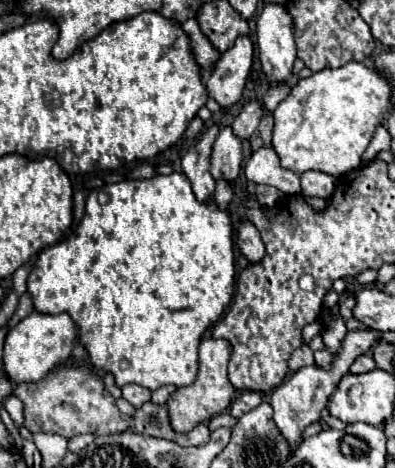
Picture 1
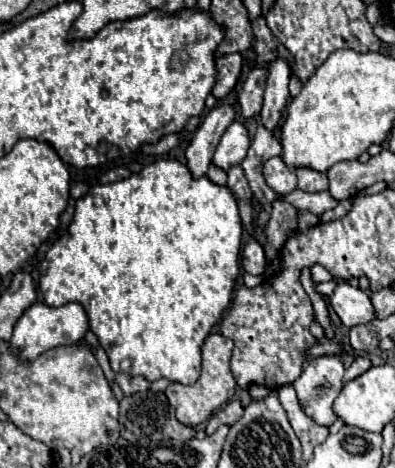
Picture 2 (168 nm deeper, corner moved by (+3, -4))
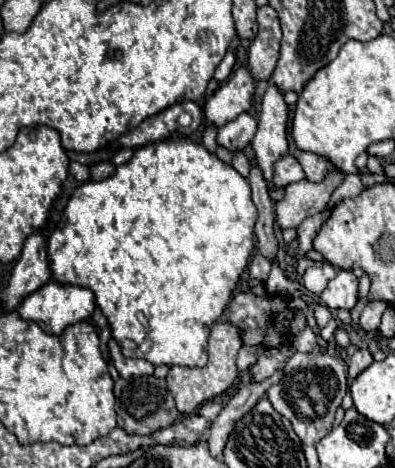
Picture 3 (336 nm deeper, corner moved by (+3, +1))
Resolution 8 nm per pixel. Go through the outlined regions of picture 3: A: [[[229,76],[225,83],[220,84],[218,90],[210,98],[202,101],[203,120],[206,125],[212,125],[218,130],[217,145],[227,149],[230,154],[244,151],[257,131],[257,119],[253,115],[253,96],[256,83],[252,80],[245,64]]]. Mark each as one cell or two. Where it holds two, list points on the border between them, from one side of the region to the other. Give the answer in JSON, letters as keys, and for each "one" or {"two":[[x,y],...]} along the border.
{"A":{"two":[[249,112],[241,112],[217,129]]}}

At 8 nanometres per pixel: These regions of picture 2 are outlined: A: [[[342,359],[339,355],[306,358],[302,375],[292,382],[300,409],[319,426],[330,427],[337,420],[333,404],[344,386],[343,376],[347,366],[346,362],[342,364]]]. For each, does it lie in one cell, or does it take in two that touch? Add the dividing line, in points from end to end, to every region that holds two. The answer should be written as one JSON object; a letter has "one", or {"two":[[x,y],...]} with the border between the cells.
{"A":"one"}

